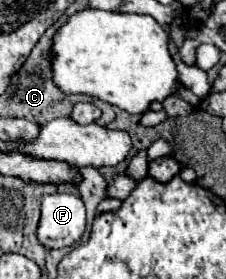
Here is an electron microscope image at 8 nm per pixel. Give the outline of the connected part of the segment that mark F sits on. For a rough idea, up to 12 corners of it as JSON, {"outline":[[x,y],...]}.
{"outline":[[80,196],[42,198],[38,240],[66,248],[86,230]]}

